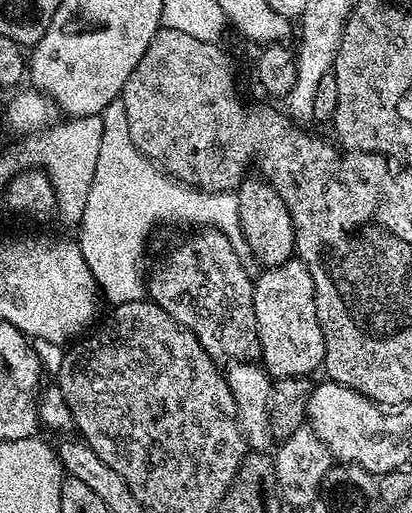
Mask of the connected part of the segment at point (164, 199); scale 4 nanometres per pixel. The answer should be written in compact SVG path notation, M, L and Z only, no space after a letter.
M121 98L108 102L108 106L101 112L102 121L104 122L104 134L100 141L100 158L96 158L96 174L92 178L92 190L88 190L88 202L84 205L84 218L80 225L82 233L76 236L78 249L84 254L84 262L88 262L88 270L92 270L92 274L96 278L101 295L110 299L111 305L123 304L124 302L132 302L133 300L143 299L144 296L144 276L142 280L142 255L146 252L146 239L150 236L150 231L157 224L198 224L194 226L205 226L208 228L219 228L232 242L232 246L236 250L236 254L243 258L249 257L251 251L246 244L246 240L242 236L242 227L240 226L240 206L238 198L234 192L203 192L201 188L193 188L190 184L180 182L175 176L169 176L163 168L152 163L150 159L140 150L136 150L136 146L132 142L132 134L128 132L128 110L124 110L124 102Z

